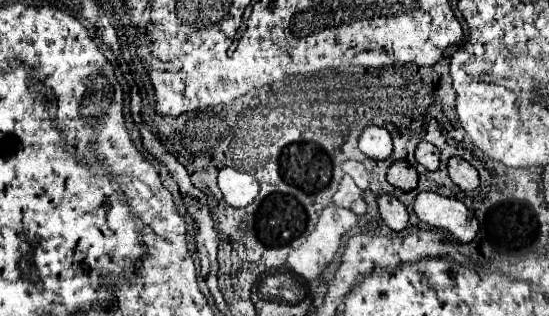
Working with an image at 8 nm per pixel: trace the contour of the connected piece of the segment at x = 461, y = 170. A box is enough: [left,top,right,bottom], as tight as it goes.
[448,157,480,191]

